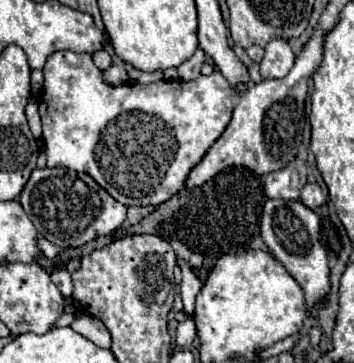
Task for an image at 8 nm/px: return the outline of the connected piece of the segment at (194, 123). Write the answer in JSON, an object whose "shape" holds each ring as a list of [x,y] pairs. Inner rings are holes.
{"shape":[[[56,51],[56,55],[50,55],[48,63],[44,65],[44,93],[40,99],[40,117],[42,117],[42,129],[44,129],[44,145],[46,145],[44,151],[46,151],[48,167],[66,167],[72,171],[88,173],[100,187],[104,187],[124,207],[158,207],[160,203],[166,203],[172,195],[182,191],[190,171],[204,159],[204,155],[208,153],[212,143],[216,143],[216,139],[228,127],[228,123],[232,119],[232,111],[234,111],[234,91],[220,71],[214,71],[208,77],[200,75],[198,79],[192,79],[192,81],[166,81],[166,79],[162,79],[162,81],[156,81],[150,85],[124,83],[124,85],[112,87],[112,85],[104,83],[102,71],[98,71],[92,63],[92,57],[84,55],[84,53]]]}

